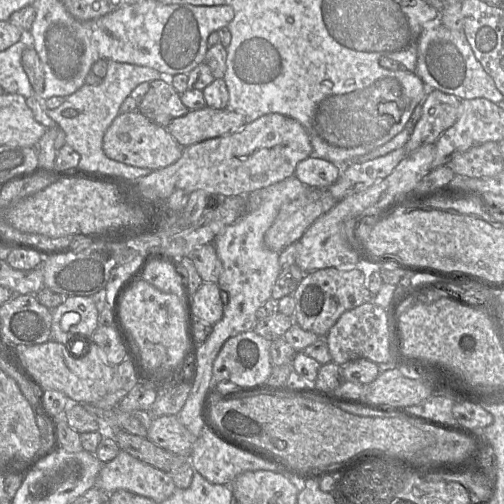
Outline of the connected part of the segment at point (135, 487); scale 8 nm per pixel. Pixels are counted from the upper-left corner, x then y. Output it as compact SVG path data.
M120 450L110 462L103 463L94 487L106 493L127 490L161 503L176 489L170 475Z

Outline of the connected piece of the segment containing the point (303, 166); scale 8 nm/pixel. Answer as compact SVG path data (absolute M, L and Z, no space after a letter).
M308 157L297 164L294 176L308 187L326 189L336 183L341 172L342 166L322 158Z

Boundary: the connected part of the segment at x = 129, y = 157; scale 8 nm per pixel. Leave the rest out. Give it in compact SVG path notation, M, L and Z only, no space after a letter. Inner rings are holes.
M138 110L119 113L103 136L103 151L107 157L115 161L157 170L172 165L182 155L183 147L172 137L166 127L160 126Z

